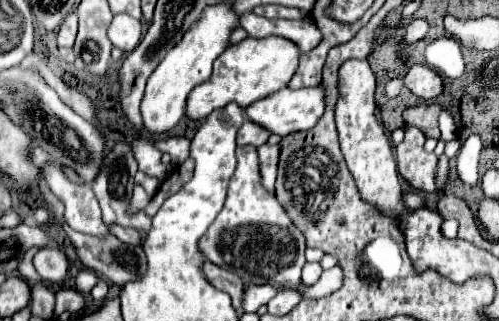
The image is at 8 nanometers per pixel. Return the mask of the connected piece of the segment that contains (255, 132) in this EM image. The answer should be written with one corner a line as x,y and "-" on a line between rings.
243,122
243,126
239,128
239,134
237,134
237,144
243,146
243,144
251,144
251,146
261,146
269,140
269,130
261,130
257,124
251,124
251,122

